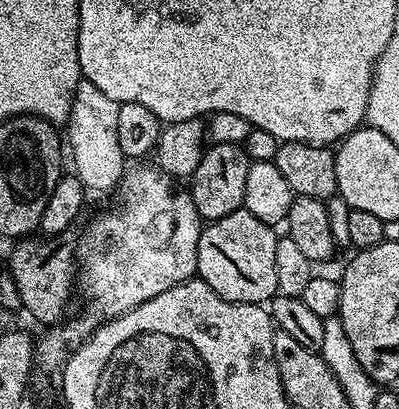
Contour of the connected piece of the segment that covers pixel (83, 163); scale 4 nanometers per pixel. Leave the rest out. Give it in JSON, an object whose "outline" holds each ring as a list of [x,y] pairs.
{"outline":[[[80,82],[77,86],[71,113],[65,125],[65,140],[69,145],[70,163],[71,160],[75,163],[74,175],[79,177],[88,193],[107,192],[110,188],[112,191],[125,175],[125,157],[121,146],[117,146],[118,109],[117,101],[105,98],[105,94],[97,90],[97,86],[86,82]]]}

